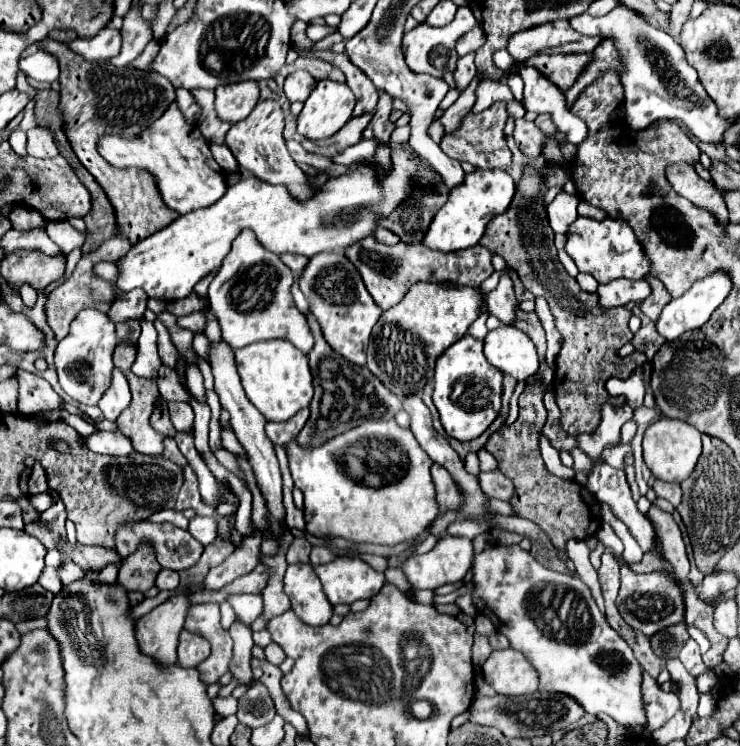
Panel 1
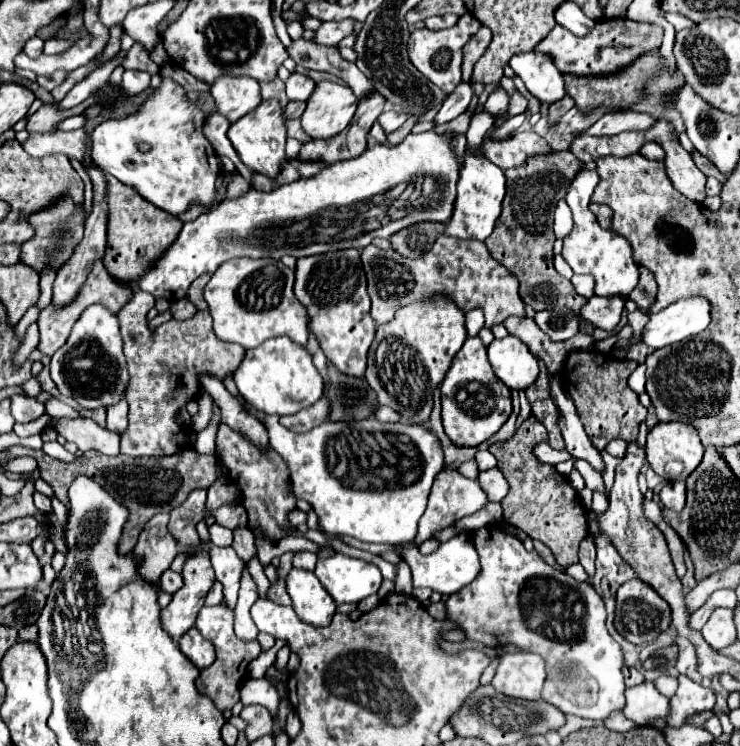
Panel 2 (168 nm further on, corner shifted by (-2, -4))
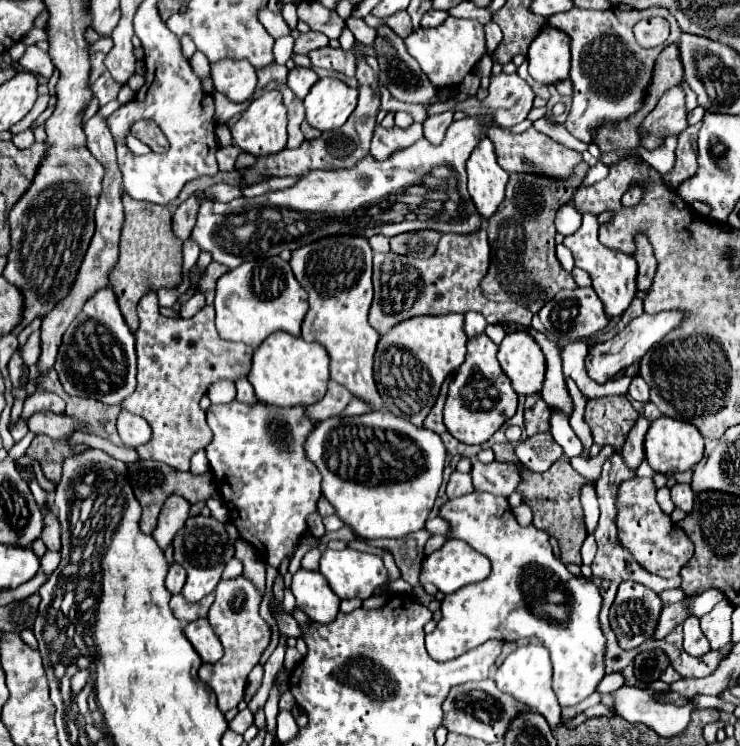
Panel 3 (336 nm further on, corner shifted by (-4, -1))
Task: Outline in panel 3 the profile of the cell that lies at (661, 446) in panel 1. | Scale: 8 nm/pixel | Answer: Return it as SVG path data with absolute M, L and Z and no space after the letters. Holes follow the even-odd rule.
M660 416L654 420L646 432L646 442L644 442L644 452L648 464L660 472L660 474L670 474L670 472L686 472L694 468L704 452L704 438L696 430L696 426L688 422L680 422L668 416Z

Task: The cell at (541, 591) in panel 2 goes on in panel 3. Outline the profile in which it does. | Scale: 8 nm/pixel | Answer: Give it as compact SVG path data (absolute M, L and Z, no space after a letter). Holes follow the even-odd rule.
M474 492L474 494L468 494L468 496L462 496L462 498L456 498L456 500L448 500L442 508L440 508L440 516L446 518L452 526L452 532L450 532L450 538L460 538L464 542L468 542L474 550L478 550L480 554L488 556L490 562L492 562L492 574L484 580L484 582L478 582L478 584L472 584L472 586L464 586L460 590L456 590L456 594L448 594L444 600L442 600L442 620L436 624L436 630L432 634L426 636L426 644L428 644L428 654L434 658L434 660L450 660L450 658L456 658L460 654L464 654L466 650L470 648L476 648L480 644L492 639L498 639L505 641L517 641L520 638L538 638L542 640L542 644L550 650L550 658L552 658L552 666L554 666L554 678L552 678L552 686L554 686L554 694L560 702L562 708L572 708L576 704L580 704L582 700L586 700L592 692L596 692L596 686L598 682L606 676L604 672L604 652L606 652L606 638L600 630L600 622L598 622L598 614L600 614L600 608L602 608L602 596L600 596L600 590L594 586L592 580L586 580L582 576L574 576L566 570L566 566L552 554L552 546L548 542L548 534L542 532L542 530L536 530L534 526L526 526L522 528L516 518L512 516L512 510L508 506L508 500L506 498L500 498L500 496L494 496L494 494L488 494L488 492Z

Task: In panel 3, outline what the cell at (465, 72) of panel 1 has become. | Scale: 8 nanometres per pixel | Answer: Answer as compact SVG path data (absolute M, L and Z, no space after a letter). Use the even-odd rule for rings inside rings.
M442 112L442 114L436 114L436 116L430 116L426 122L424 122L424 136L432 142L432 144L440 144L442 138L444 138L444 132L446 128L450 126L452 122L452 116L454 112Z

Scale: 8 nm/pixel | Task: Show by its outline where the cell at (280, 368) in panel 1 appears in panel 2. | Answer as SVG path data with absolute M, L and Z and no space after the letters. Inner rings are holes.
M274 337L254 349L248 349L246 361L242 361L242 369L234 373L234 381L240 395L248 403L252 403L256 409L262 409L264 413L278 415L294 415L314 405L324 391L322 375L314 367L312 355L304 345L298 345L288 337Z

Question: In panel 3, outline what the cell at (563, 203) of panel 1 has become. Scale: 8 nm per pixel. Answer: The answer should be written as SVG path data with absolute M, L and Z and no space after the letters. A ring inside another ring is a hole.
M570 202L564 204L564 206L558 210L558 214L556 214L556 230L558 230L560 234L564 234L564 236L574 234L574 232L580 228L580 222L582 222L580 212L578 212Z

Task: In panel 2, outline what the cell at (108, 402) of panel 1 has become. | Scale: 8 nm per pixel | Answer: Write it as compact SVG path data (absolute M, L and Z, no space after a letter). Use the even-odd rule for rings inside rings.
M120 401L118 405L108 407L106 429L118 435L122 435L128 429L128 403L126 401Z

